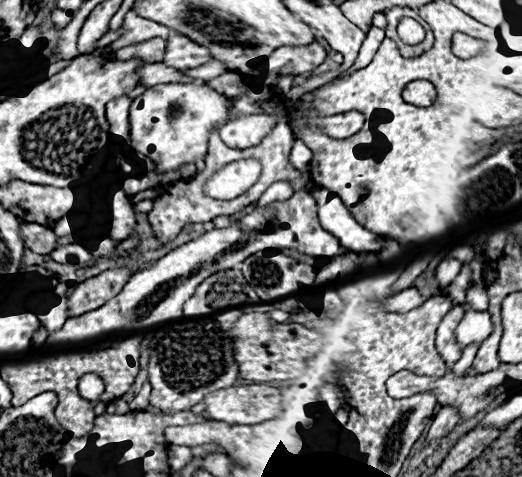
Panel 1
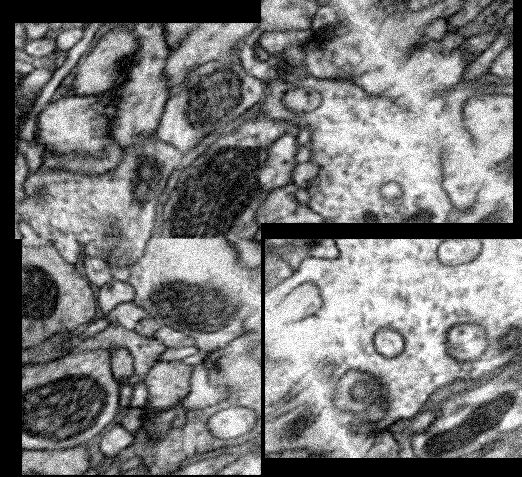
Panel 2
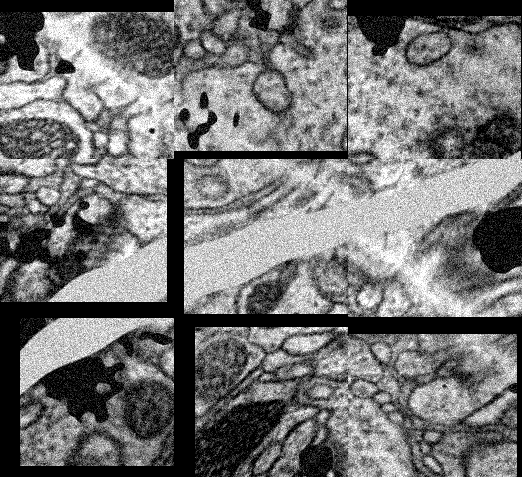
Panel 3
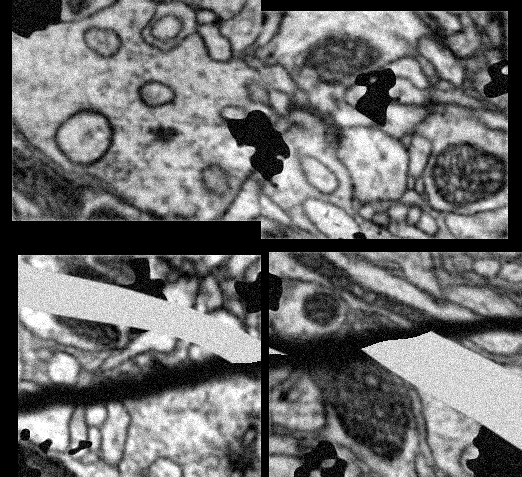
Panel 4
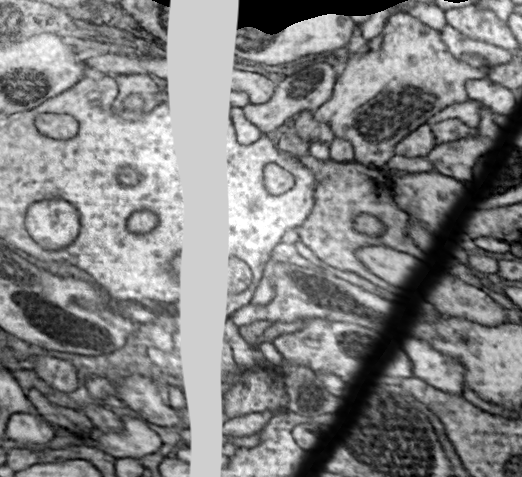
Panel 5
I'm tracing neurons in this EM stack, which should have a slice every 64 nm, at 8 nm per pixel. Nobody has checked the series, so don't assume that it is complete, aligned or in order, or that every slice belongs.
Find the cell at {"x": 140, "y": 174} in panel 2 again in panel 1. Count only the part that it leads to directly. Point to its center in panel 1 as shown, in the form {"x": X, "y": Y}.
{"x": 37, "y": 373}

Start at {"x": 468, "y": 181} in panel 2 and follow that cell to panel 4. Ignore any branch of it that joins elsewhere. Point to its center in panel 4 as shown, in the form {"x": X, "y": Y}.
{"x": 113, "y": 436}

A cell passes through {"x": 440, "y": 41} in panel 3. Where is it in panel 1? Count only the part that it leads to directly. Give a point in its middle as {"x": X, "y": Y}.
{"x": 463, "y": 47}

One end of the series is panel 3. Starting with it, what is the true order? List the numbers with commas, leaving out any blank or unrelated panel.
3, 2, 5, 4, 1

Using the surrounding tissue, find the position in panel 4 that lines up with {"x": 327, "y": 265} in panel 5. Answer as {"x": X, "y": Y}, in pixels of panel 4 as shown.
{"x": 281, "y": 213}

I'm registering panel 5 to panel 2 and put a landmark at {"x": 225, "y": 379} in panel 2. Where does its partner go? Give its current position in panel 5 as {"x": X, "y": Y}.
{"x": 378, "y": 206}

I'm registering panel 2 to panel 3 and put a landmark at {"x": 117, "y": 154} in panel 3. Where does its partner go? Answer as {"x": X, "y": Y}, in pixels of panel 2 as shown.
{"x": 140, "y": 401}

